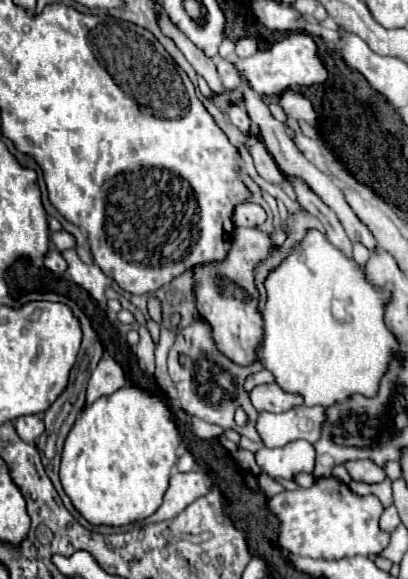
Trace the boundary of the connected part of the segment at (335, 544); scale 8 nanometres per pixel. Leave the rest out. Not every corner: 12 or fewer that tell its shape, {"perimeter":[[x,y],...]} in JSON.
{"perimeter":[[334,476],[268,498],[278,544],[308,558],[378,556],[376,496]]}

